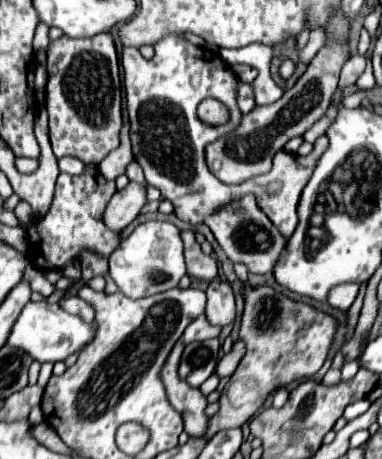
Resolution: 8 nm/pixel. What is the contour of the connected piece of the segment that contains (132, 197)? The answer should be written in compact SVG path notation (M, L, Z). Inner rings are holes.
M129 182L127 188L115 192L115 196L111 198L111 202L107 204L107 210L105 210L105 224L111 230L121 232L125 226L129 226L141 214L141 208L147 204L147 186L149 186L147 182Z

